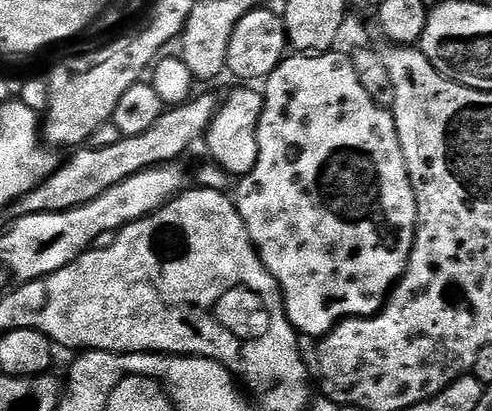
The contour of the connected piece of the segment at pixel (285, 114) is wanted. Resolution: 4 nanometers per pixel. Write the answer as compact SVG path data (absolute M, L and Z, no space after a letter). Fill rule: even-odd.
M330 51L327 53L318 53L316 55L289 55L285 60L279 63L279 67L275 67L275 71L270 77L264 78L263 96L263 115L259 119L259 127L257 134L259 135L259 159L255 159L255 167L251 167L251 171L247 176L240 178L236 182L237 193L235 192L235 204L239 215L243 219L243 223L249 232L249 238L253 240L253 246L257 248L257 254L261 256L261 262L267 267L267 271L277 281L277 286L281 289L281 299L285 303L285 314L289 316L289 322L293 324L298 334L314 339L320 339L326 333L330 333L332 329L340 323L340 321L348 321L350 317L372 317L385 306L385 299L388 297L397 280L405 274L405 268L409 262L409 256L413 250L413 240L415 239L415 227L417 226L417 208L415 207L415 191L411 187L411 179L407 175L407 163L403 159L403 147L399 147L399 131L395 127L395 119L392 112L386 106L377 105L375 99L371 99L371 95L367 95L367 91L363 87L363 83L359 83L359 75L355 75L355 67L352 60L348 56L345 57L338 51Z

